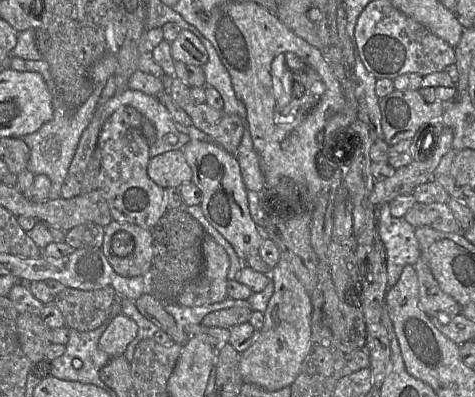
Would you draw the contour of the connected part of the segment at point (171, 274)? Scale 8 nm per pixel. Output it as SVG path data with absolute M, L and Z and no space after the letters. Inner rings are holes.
M201 204L168 209L151 228L151 232L154 256L148 273L147 293L163 304L176 304L179 294L202 274L202 247L206 237L211 236L226 250L230 261L228 280L235 279L247 261L237 255L232 244L207 220Z

